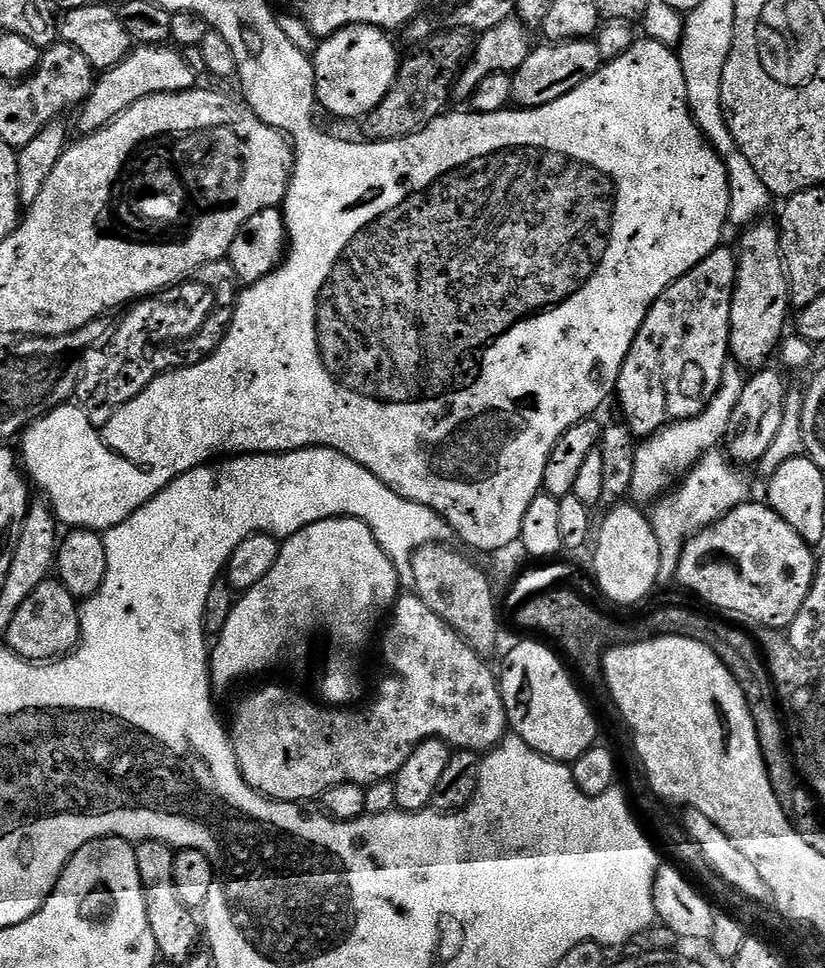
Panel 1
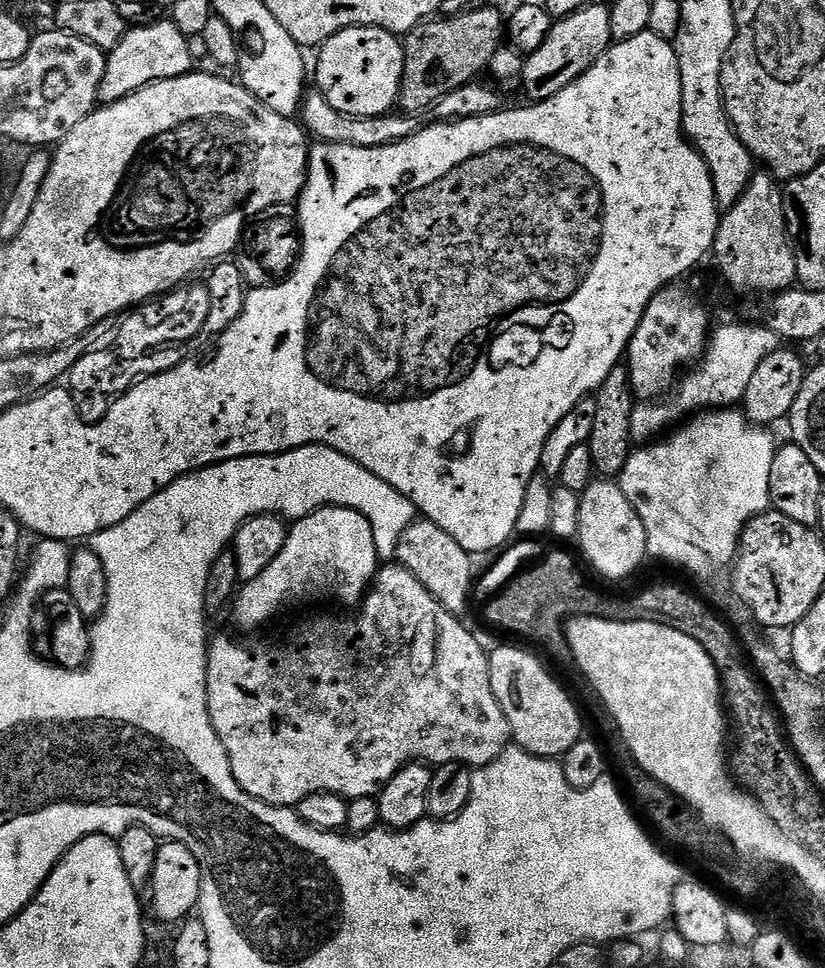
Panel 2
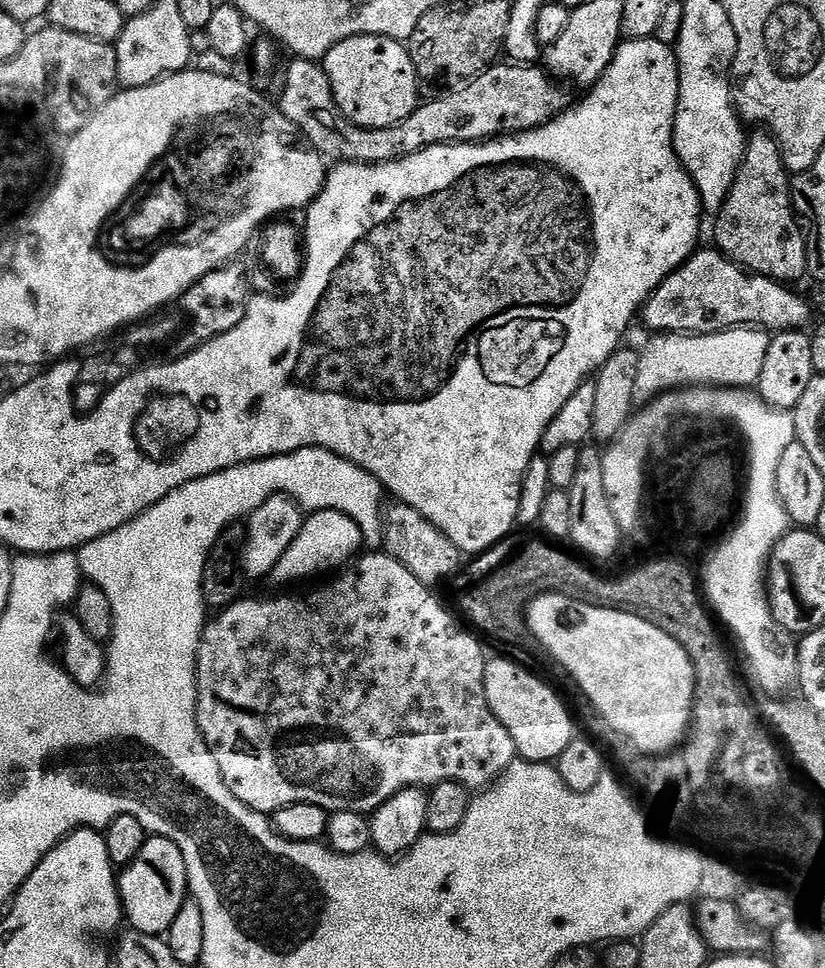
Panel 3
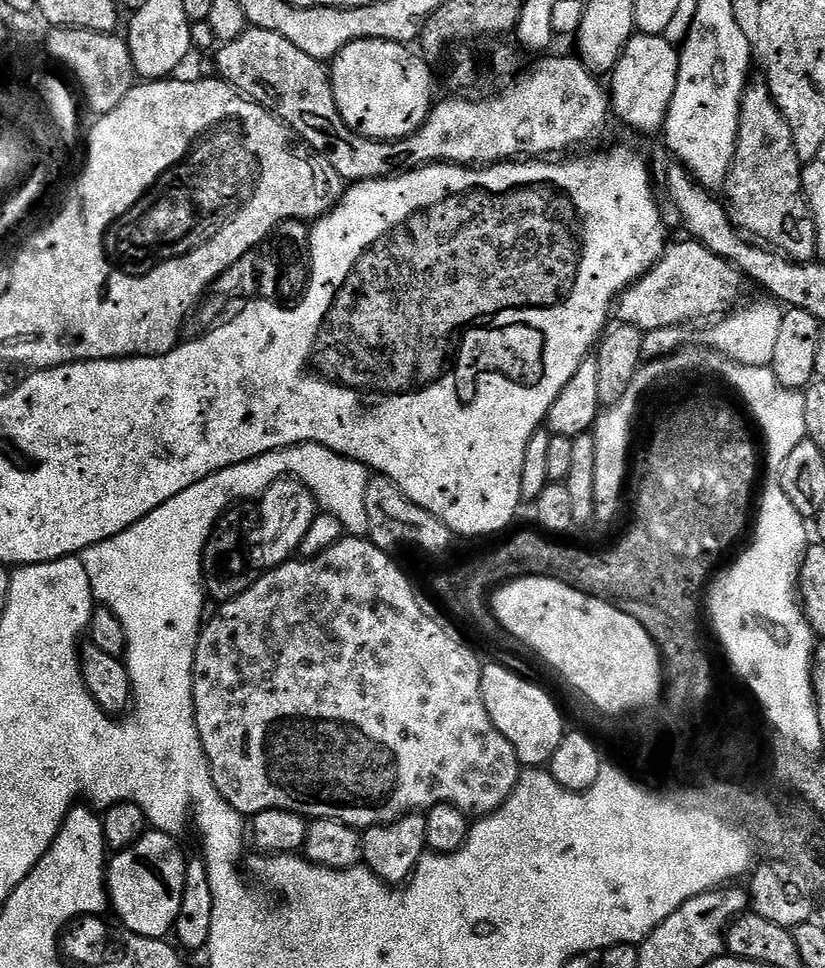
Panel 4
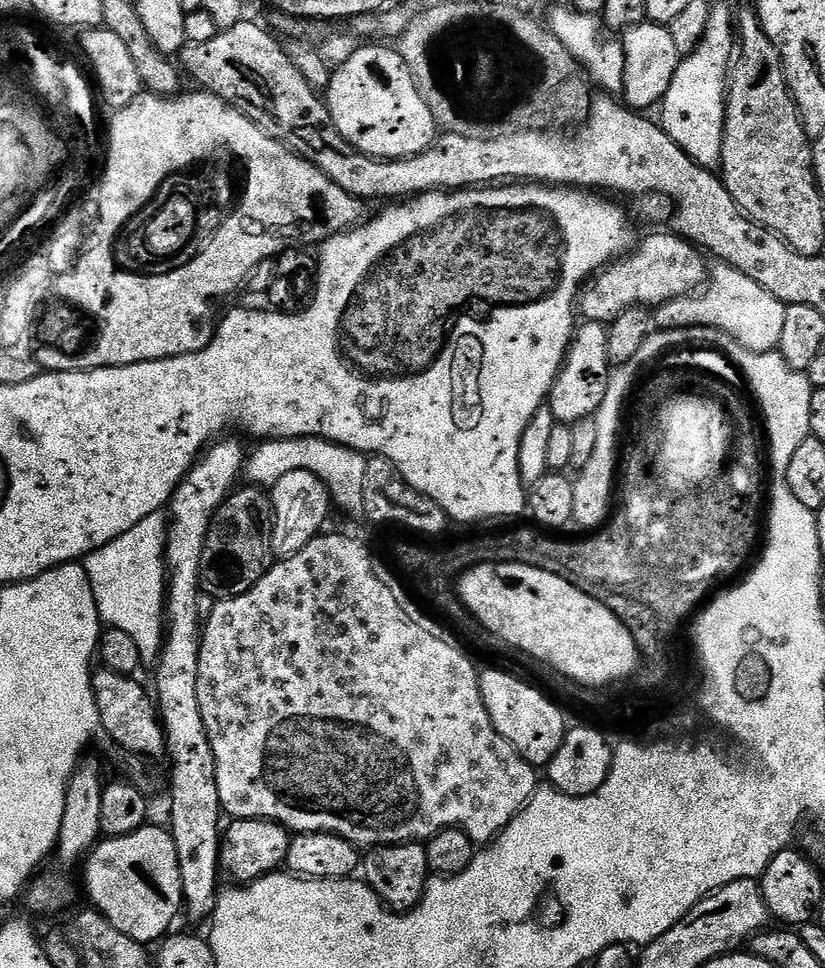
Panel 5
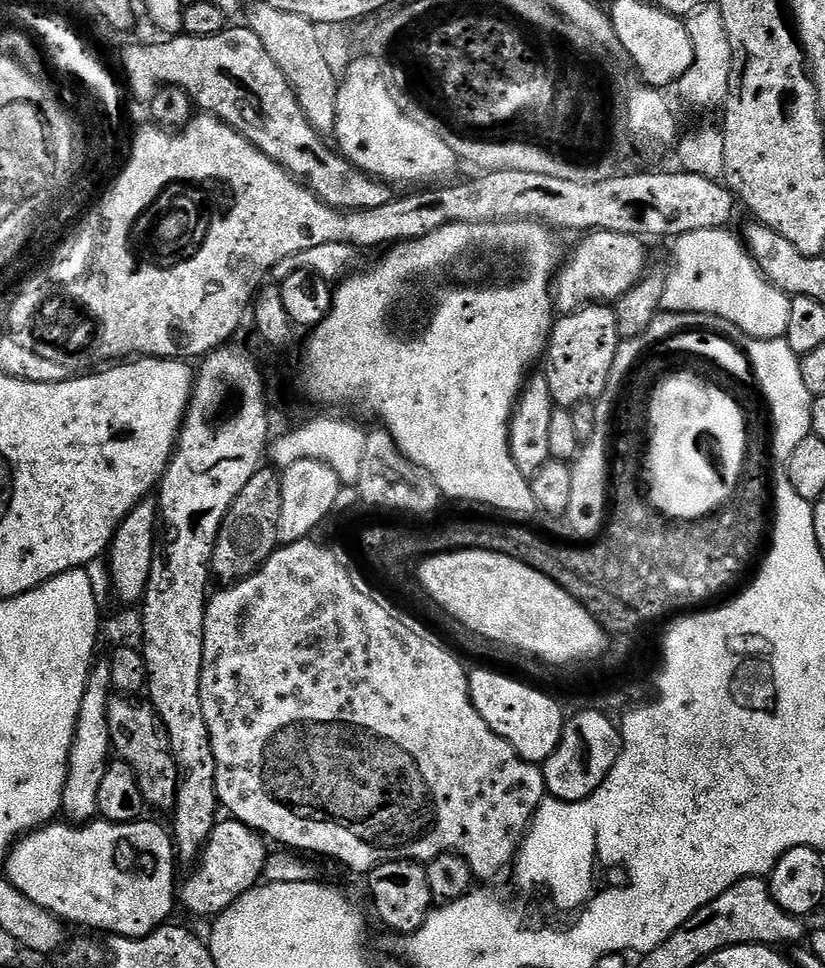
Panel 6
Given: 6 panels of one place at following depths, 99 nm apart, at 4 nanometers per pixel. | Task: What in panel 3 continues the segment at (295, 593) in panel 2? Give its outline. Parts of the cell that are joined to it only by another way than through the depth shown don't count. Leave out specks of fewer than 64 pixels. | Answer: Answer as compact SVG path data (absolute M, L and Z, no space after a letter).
M321 508L319 512L313 512L305 519L302 530L298 530L298 538L290 542L290 550L282 554L278 566L272 571L271 583L296 584L299 580L308 580L311 576L322 575L323 572L335 573L361 551L359 548L362 548L363 544L364 535L362 530L358 530L358 522L354 522L354 518L338 510Z

